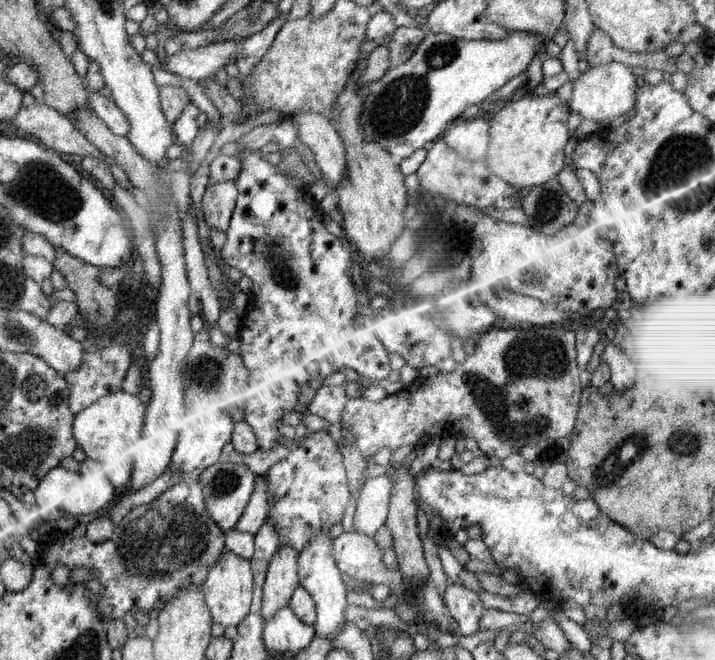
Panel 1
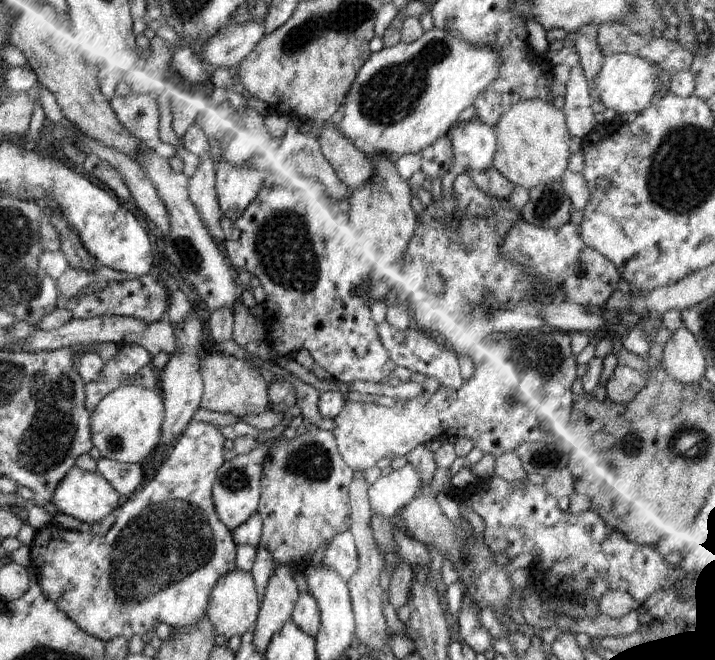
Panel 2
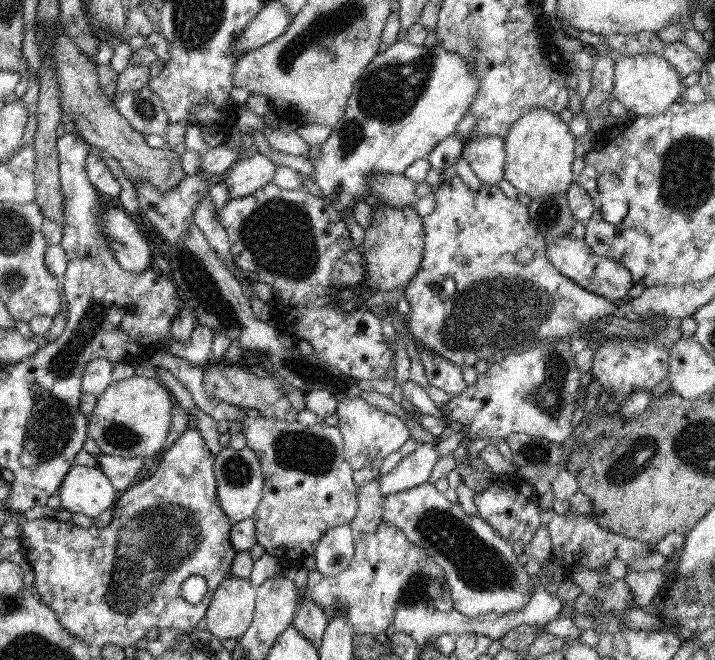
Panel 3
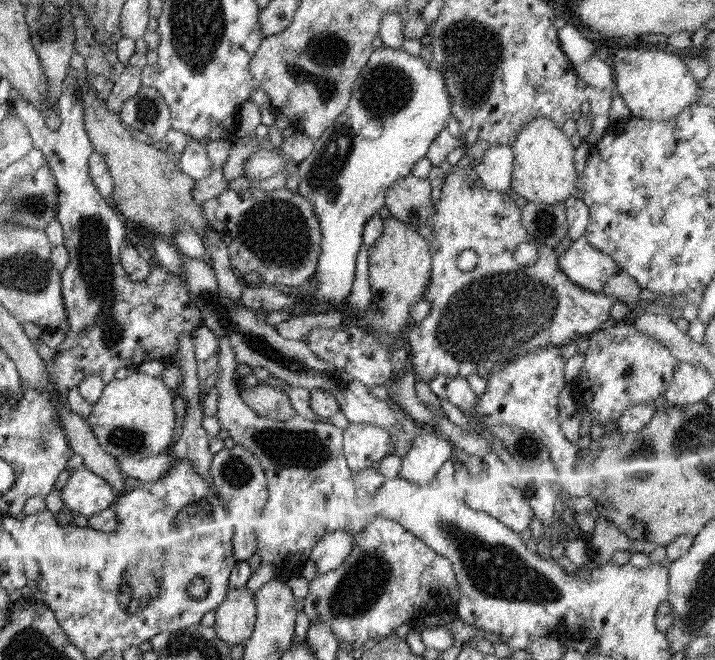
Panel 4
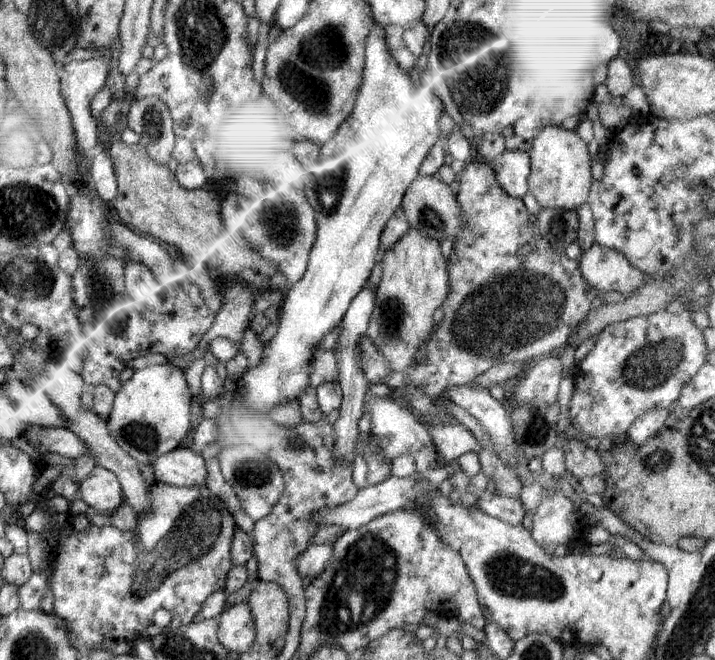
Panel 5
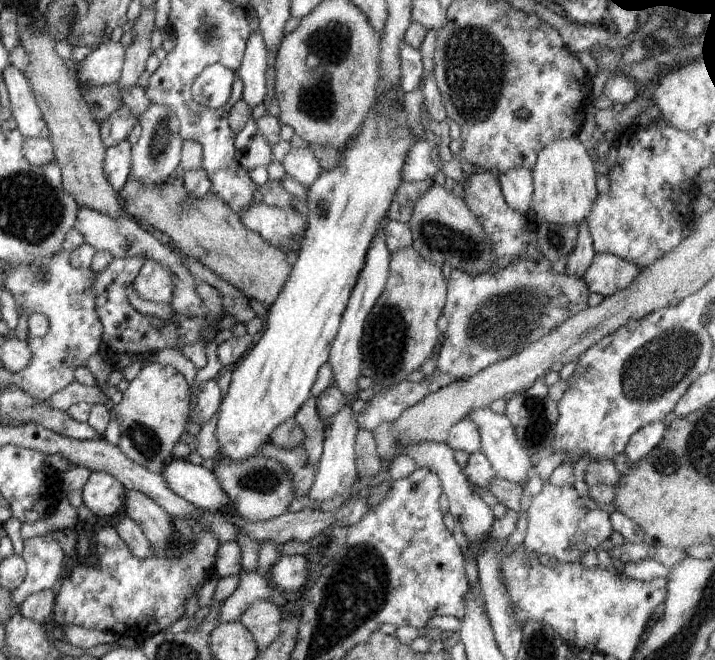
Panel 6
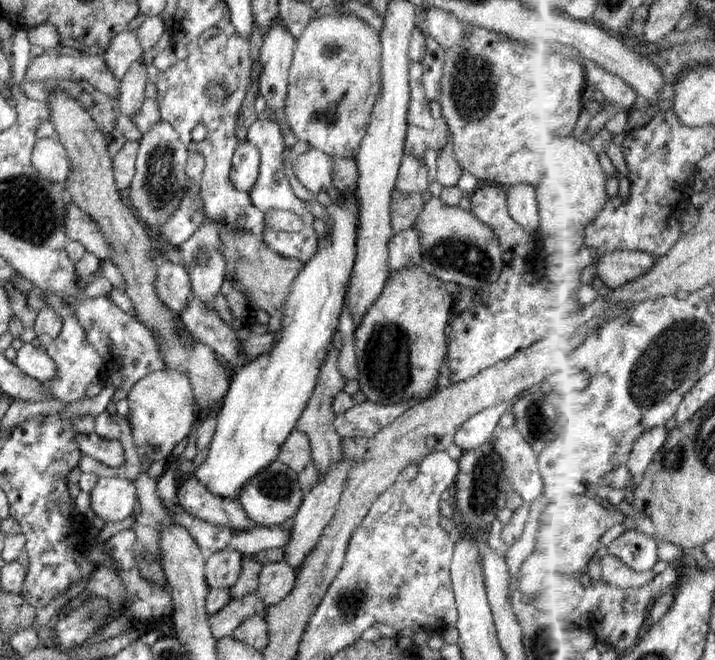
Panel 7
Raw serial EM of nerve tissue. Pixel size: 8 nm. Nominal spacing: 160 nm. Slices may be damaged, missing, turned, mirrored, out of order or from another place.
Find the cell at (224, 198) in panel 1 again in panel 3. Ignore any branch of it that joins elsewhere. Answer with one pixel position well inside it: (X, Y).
(250, 174)

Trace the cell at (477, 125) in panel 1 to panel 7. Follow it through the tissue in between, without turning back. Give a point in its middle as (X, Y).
(522, 201)

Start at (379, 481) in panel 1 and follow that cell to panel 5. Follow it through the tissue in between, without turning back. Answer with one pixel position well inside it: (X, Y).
(451, 440)

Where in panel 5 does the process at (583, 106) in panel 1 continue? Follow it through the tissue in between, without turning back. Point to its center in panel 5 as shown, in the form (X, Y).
(682, 86)

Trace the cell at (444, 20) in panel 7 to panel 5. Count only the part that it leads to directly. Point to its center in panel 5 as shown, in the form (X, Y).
(394, 0)

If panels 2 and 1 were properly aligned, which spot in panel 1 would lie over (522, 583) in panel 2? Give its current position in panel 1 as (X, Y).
(523, 577)

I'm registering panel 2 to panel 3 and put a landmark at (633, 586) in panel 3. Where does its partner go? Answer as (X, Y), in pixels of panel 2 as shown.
(637, 589)

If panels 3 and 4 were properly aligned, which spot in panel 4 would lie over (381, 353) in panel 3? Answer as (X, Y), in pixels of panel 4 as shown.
(377, 353)

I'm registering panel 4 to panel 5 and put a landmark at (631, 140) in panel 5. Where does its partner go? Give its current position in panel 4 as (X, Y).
(622, 144)

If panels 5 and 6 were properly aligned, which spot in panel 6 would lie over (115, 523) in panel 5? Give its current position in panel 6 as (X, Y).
(110, 527)

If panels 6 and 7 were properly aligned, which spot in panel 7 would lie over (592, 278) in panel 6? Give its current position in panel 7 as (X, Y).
(591, 273)

